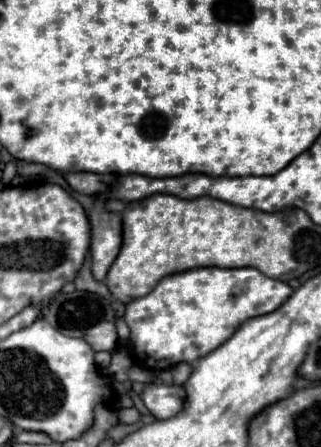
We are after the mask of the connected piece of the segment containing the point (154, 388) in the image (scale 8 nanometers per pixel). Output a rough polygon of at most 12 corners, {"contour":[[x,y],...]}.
{"contour":[[151,383],[141,393],[155,419],[183,409],[181,385]]}

